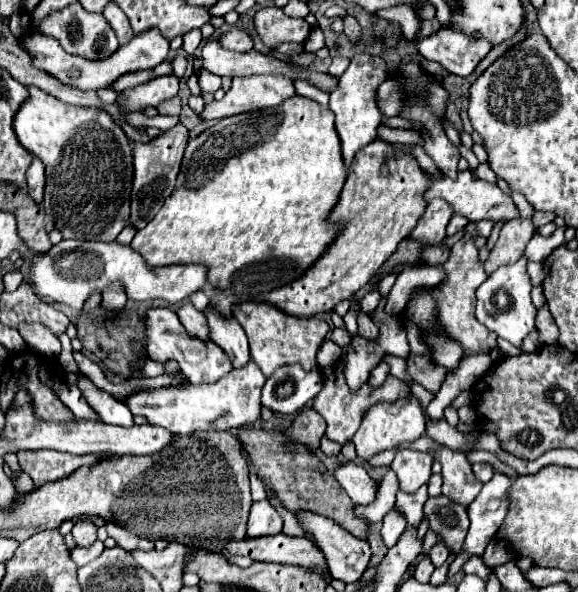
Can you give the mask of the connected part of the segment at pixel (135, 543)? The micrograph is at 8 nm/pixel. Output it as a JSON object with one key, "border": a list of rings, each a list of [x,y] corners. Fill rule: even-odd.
{"border":[[[113,524],[113,530],[107,530],[111,538],[115,538],[115,542],[125,548],[125,550],[153,550],[155,548],[155,542],[147,540],[147,538],[139,538],[139,536],[133,536],[131,532],[125,532],[123,528],[117,528]]]}

